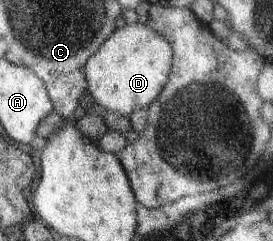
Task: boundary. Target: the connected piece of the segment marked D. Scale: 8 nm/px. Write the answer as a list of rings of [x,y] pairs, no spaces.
[[[138,21],[117,28],[101,45],[96,54],[93,54],[85,64],[87,92],[92,95],[95,103],[113,113],[120,113],[128,118],[134,111],[146,109],[160,94],[170,76],[173,61],[173,48],[168,39],[159,32],[152,30],[148,25]]]

